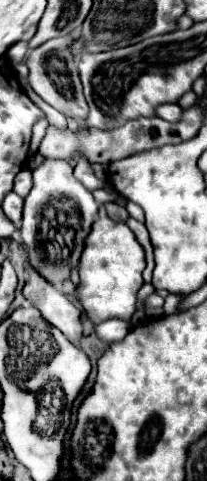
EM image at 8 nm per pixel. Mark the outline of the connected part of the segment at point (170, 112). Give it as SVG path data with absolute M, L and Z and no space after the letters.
M168 103L168 105L160 105L156 109L156 115L168 123L176 123L182 117L182 109L176 103Z

